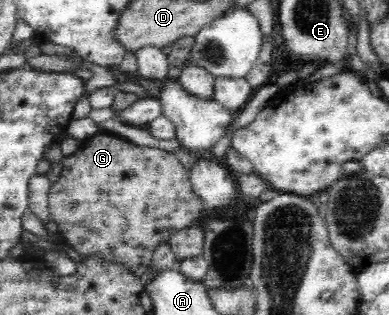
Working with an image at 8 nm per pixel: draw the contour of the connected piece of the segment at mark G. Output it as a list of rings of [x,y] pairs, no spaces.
[[[100,130],[95,136],[90,139],[85,139],[80,142],[79,147],[72,155],[65,155],[62,160],[60,176],[57,176],[57,180],[53,180],[51,186],[49,186],[48,203],[50,220],[53,220],[58,226],[58,232],[60,236],[64,238],[74,254],[86,255],[87,253],[99,253],[101,259],[109,261],[109,263],[121,263],[125,267],[129,268],[129,271],[133,272],[138,279],[143,279],[143,276],[147,274],[149,270],[149,264],[152,260],[152,254],[159,245],[167,245],[169,239],[179,229],[187,229],[195,218],[203,214],[208,214],[203,210],[203,203],[201,203],[201,197],[197,196],[192,189],[192,182],[190,181],[190,174],[183,167],[183,164],[175,155],[165,150],[149,147],[140,146],[127,141],[113,133],[104,132]]]

